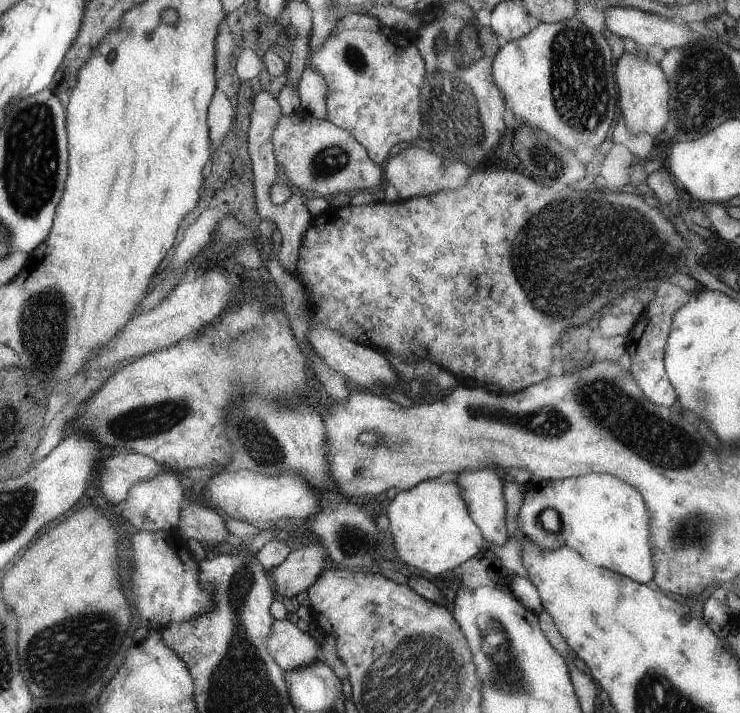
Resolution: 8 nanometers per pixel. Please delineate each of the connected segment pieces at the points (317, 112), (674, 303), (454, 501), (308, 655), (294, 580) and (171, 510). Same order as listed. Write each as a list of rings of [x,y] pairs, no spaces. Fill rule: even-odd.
[[[305,65],[297,82],[297,92],[301,110],[307,110],[315,119],[326,120],[325,92],[327,92],[327,86],[319,72]]]
[[[667,282],[660,284],[641,314],[641,320],[645,320],[643,332],[641,332],[639,339],[632,344],[635,352],[630,357],[629,370],[639,388],[646,394],[646,398],[659,406],[671,407],[676,405],[677,396],[665,374],[663,357],[665,343],[667,336],[669,336],[669,327],[671,320],[673,320],[673,312],[683,306],[687,302],[687,298],[689,298],[689,293],[682,290],[681,287]]]
[[[433,478],[421,480],[413,487],[400,490],[387,506],[388,530],[394,541],[398,562],[431,576],[445,575],[447,571],[459,567],[467,559],[478,554],[485,547],[482,532],[470,516],[470,508],[452,478]]]
[[[275,619],[266,646],[285,672],[294,668],[305,668],[321,658],[319,643],[286,619]]]
[[[318,538],[315,542],[310,542],[310,544],[301,545],[301,548],[296,550],[292,549],[286,558],[275,568],[272,568],[271,576],[275,580],[275,590],[281,596],[285,598],[291,598],[297,593],[307,590],[307,588],[315,582],[318,578],[319,572],[321,572],[325,566],[328,564],[326,558],[326,548],[318,542]]]
[[[168,469],[165,474],[158,474],[151,480],[134,484],[129,490],[127,500],[121,503],[123,510],[119,512],[119,516],[139,531],[165,532],[177,527],[182,500],[183,490],[177,481],[177,476]]]

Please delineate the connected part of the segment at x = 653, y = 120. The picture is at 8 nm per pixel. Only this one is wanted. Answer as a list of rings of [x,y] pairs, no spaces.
[[[632,52],[622,53],[615,64],[615,78],[619,83],[619,108],[622,108],[621,118],[629,134],[645,132],[654,137],[665,130],[670,120],[670,83],[658,64],[647,62],[647,58],[641,52]]]

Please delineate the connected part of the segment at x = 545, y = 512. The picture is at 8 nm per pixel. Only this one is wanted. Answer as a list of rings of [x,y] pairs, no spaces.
[[[589,473],[535,482],[524,492],[516,520],[519,536],[529,538],[543,550],[553,552],[567,546],[589,561],[591,566],[619,572],[639,583],[654,578],[654,553],[646,503],[637,489],[618,477]]]

